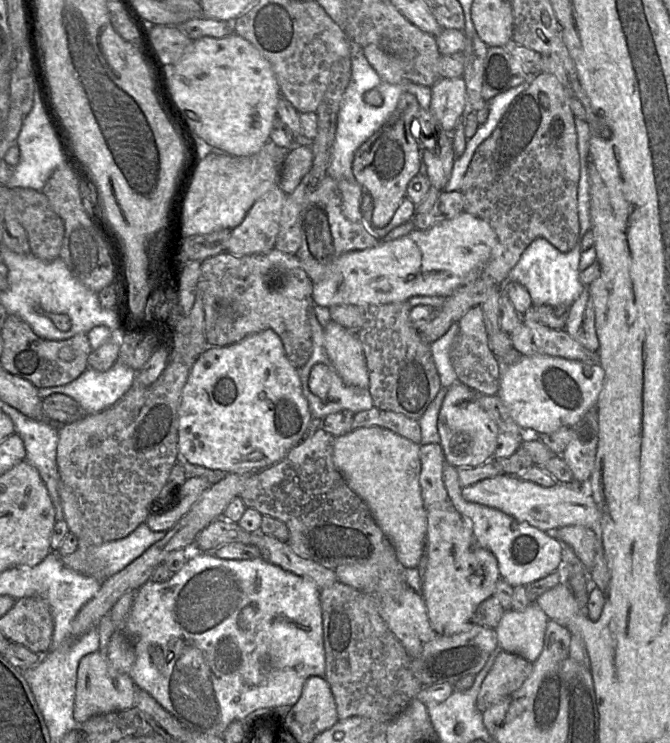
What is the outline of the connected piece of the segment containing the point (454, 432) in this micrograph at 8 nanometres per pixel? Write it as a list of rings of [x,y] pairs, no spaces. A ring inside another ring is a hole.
[[[454,381],[447,390],[437,422],[444,459],[455,467],[476,467],[493,458],[500,431],[494,420],[480,406],[477,390]]]

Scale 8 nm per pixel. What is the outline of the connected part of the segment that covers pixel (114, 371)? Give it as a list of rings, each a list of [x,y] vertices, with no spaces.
[[[116,360],[108,371],[100,372],[87,367],[72,382],[38,388],[37,394],[41,399],[54,393],[65,394],[77,401],[88,414],[95,414],[117,403],[135,383],[135,373],[131,367]]]

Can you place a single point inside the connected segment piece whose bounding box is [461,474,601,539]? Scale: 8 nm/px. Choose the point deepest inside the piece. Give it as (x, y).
(547, 509)

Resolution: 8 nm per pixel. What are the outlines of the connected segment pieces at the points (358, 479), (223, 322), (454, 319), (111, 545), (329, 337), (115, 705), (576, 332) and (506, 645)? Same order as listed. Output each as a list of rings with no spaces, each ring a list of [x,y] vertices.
[[[379,426],[361,427],[338,436],[333,446],[336,469],[366,503],[405,569],[417,568],[425,552],[427,518],[419,483],[419,449],[420,444]]]
[[[276,248],[267,253],[235,256],[229,252],[222,252],[209,257],[201,262],[200,290],[204,309],[204,334],[210,346],[222,347],[241,341],[248,335],[258,333],[267,329],[273,330],[281,339],[284,351],[288,360],[296,367],[300,368],[307,363],[312,353],[312,330],[309,323],[310,309],[314,308],[312,293],[314,282],[303,269],[296,255],[287,254]]]
[[[546,72],[538,73],[533,77],[533,79],[531,79],[529,87],[512,101],[490,137],[478,146],[463,178],[461,189],[459,190],[464,195],[464,212],[473,214],[487,221],[497,235],[497,244],[492,250],[490,259],[481,268],[481,270],[476,273],[476,277],[474,279],[472,279],[469,283],[457,288],[450,296],[445,299],[445,302],[441,308],[436,309],[431,307],[433,310],[426,318],[413,324],[414,328],[423,341],[431,344],[436,339],[439,339],[449,330],[453,323],[458,323],[458,321],[472,307],[481,305],[494,291],[500,291],[500,284],[507,278],[510,270],[516,265],[522,252],[536,238],[545,238],[561,252],[569,252],[576,246],[579,237],[579,221],[577,214],[577,187],[579,181],[579,172],[580,161],[577,148],[575,116],[570,107],[568,93],[561,82],[554,75]]]
[[[143,522],[125,538],[106,542],[99,546],[89,546],[86,549],[77,549],[71,554],[60,556],[60,559],[68,568],[103,582],[106,578],[110,578],[123,570],[143,554],[152,544],[161,540],[166,532],[154,532]]]
[[[333,320],[323,328],[323,333],[328,357],[343,381],[369,389],[369,373],[357,336]]]
[[[99,650],[84,656],[78,666],[73,716],[78,725],[99,714],[123,711],[134,706],[135,683],[129,674],[119,672]]]
[[[587,286],[569,305],[569,315],[564,330],[589,351],[598,352],[599,340],[595,329],[595,312],[592,296]]]
[[[535,603],[525,611],[505,611],[495,629],[498,647],[534,664],[544,646],[548,620]]]

